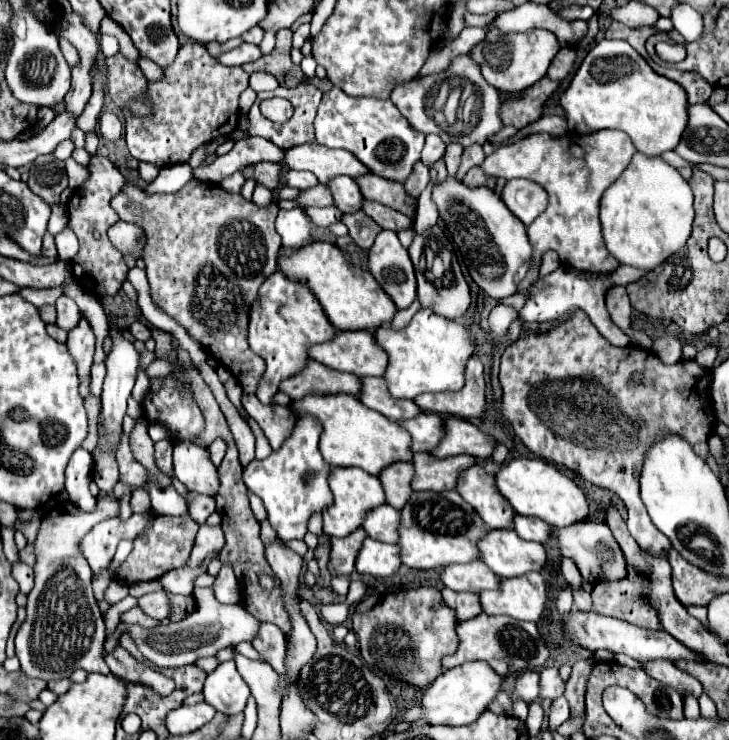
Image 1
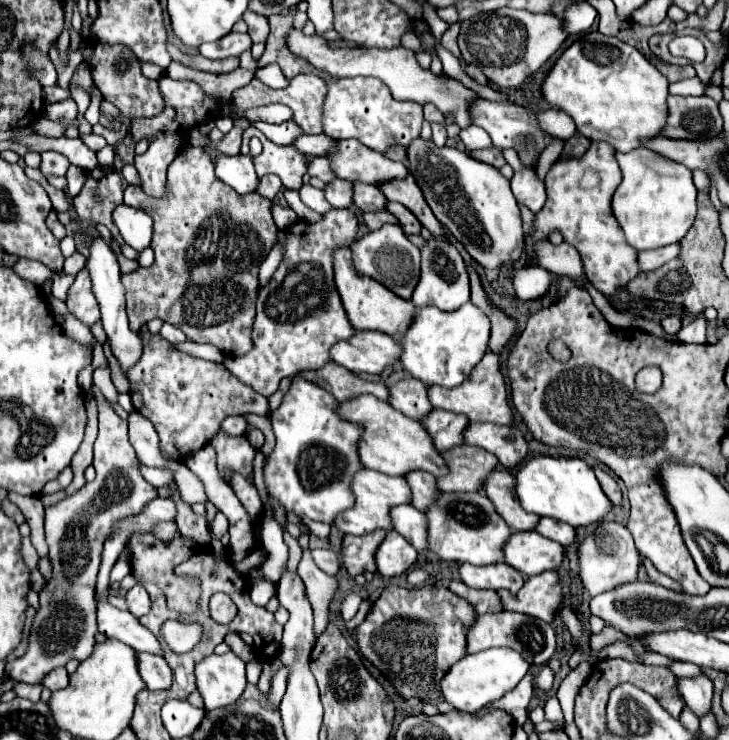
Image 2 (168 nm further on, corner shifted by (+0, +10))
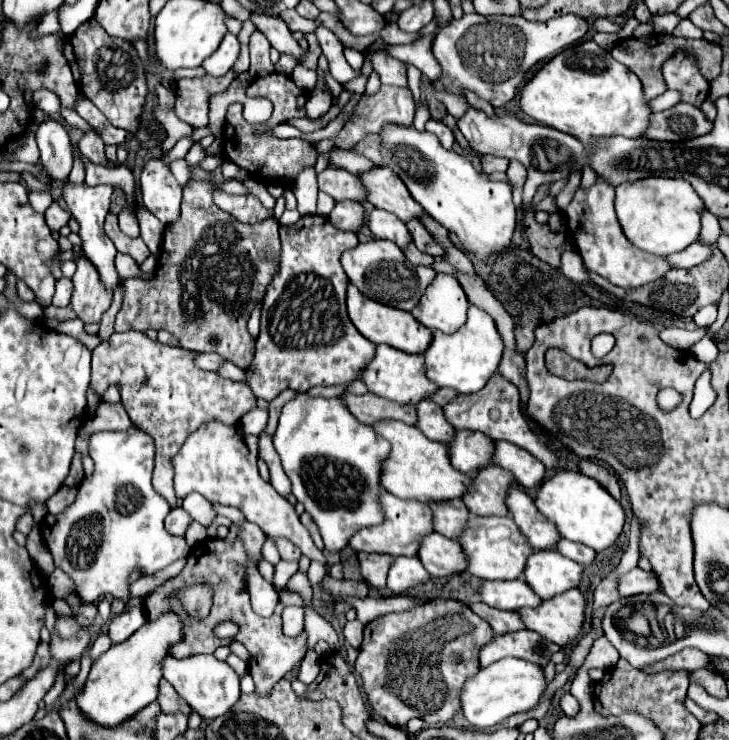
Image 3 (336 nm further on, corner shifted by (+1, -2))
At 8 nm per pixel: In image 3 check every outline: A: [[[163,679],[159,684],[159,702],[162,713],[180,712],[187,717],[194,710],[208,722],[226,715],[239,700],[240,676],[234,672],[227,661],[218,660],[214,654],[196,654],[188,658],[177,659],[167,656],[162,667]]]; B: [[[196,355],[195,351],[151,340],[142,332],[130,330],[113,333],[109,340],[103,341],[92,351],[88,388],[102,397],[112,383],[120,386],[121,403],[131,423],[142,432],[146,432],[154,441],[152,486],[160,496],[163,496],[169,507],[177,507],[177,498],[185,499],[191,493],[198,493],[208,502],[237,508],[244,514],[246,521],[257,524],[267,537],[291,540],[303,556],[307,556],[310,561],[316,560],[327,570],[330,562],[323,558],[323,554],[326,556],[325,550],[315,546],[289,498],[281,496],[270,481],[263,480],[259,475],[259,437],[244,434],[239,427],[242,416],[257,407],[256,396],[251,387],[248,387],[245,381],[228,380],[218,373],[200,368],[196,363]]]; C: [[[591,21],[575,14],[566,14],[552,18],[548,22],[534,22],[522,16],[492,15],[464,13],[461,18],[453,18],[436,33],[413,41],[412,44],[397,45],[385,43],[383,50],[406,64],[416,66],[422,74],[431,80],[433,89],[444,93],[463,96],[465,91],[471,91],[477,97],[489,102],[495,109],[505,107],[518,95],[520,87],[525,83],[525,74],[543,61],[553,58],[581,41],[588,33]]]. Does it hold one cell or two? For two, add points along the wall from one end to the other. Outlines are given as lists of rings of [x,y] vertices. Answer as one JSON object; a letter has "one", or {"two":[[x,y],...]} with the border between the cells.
{"A":{"two":[[163,679],[172,686],[192,710]]},"B":{"two":[[238,425],[212,418],[184,440],[170,461],[177,497]]},"C":{"two":[[434,34],[431,40],[431,50],[438,63],[439,74],[432,81]]}}

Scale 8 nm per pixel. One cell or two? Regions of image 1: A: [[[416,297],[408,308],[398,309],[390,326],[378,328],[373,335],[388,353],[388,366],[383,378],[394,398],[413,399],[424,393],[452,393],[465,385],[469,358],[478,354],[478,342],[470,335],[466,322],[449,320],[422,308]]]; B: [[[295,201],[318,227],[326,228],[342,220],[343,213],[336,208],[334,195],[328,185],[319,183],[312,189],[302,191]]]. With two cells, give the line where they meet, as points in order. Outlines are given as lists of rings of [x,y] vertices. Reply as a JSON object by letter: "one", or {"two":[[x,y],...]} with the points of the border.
{"A":{"two":[[422,308],[400,330],[395,331],[389,327]]},"B":{"two":[[334,205],[311,205],[304,209]]}}

